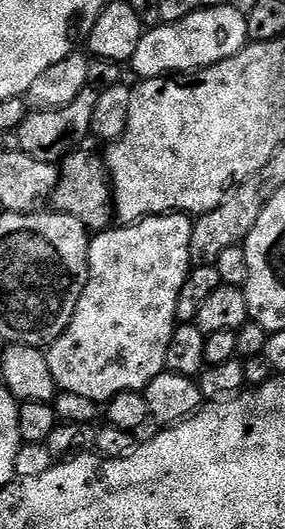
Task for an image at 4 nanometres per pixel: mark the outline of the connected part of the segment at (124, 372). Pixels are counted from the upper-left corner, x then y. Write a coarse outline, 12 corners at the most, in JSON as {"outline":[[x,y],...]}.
{"outline":[[193,219],[99,231],[63,392],[106,404],[165,373]]}

